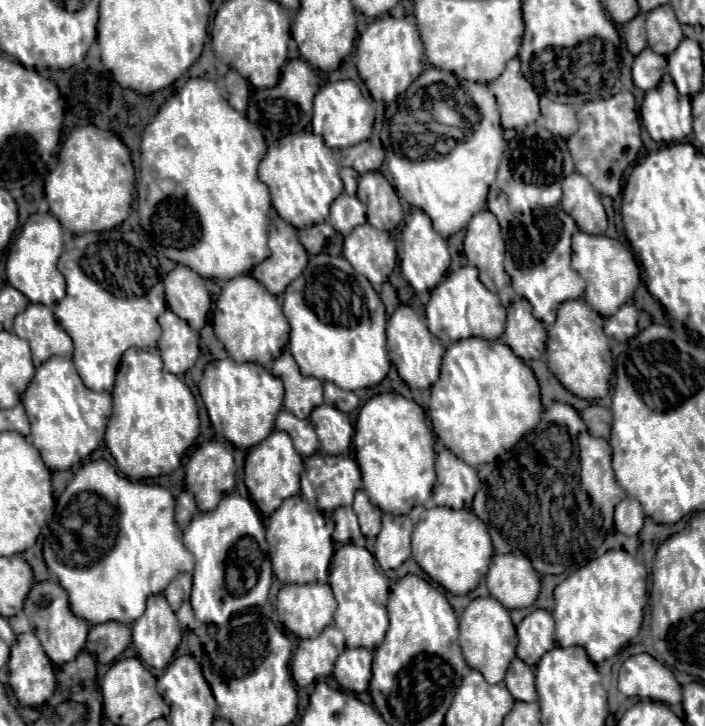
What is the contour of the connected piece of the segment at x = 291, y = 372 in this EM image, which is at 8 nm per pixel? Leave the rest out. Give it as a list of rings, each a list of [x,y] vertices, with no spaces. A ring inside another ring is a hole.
[[[288,350],[276,358],[272,374],[284,382],[284,408],[288,412],[298,418],[308,418],[310,412],[322,404],[322,382],[312,376],[302,376]]]

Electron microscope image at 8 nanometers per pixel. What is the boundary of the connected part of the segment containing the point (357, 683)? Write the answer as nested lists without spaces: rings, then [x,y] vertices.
[[[346,648],[334,666],[336,682],[350,692],[366,692],[372,678],[372,658],[374,652],[366,648]]]

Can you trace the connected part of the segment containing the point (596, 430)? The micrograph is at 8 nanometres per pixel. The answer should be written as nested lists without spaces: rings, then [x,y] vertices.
[[[588,406],[584,412],[582,412],[582,420],[586,422],[588,426],[588,432],[592,436],[600,436],[604,440],[610,438],[610,424],[612,424],[612,412],[608,408],[602,408],[602,406]]]

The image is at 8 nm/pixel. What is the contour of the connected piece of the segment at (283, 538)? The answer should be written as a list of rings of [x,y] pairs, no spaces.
[[[292,496],[282,502],[282,506],[268,518],[266,541],[272,552],[272,568],[280,582],[284,584],[304,584],[304,582],[326,582],[328,566],[334,554],[332,536],[322,536],[316,512],[310,508],[308,500],[302,496]]]

